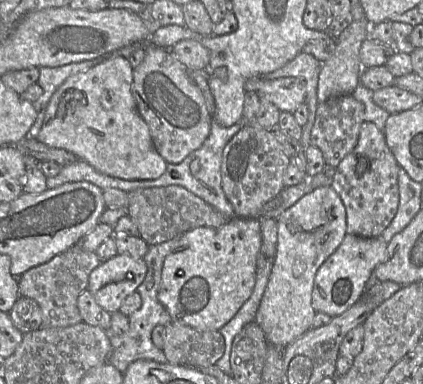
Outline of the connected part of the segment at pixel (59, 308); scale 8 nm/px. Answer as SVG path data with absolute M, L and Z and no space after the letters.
M74 245L50 261L32 267L18 278L19 294L21 297L33 299L42 311L43 327L68 327L82 322L77 300L79 295L87 290L90 273L99 266L96 252L83 250Z

